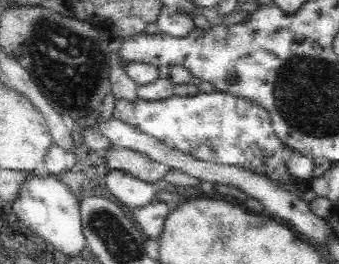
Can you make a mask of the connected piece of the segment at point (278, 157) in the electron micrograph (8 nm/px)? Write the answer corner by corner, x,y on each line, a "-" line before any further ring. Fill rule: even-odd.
198,93
192,97
172,95
160,101
136,99
134,103
118,99
114,103
114,119
120,119
138,131
170,145
172,149
188,153
204,163
244,167
266,177
296,197
302,197
308,189
308,181
290,173
286,161
288,147
274,133
270,113
264,107
252,103
252,99
240,99
228,93

